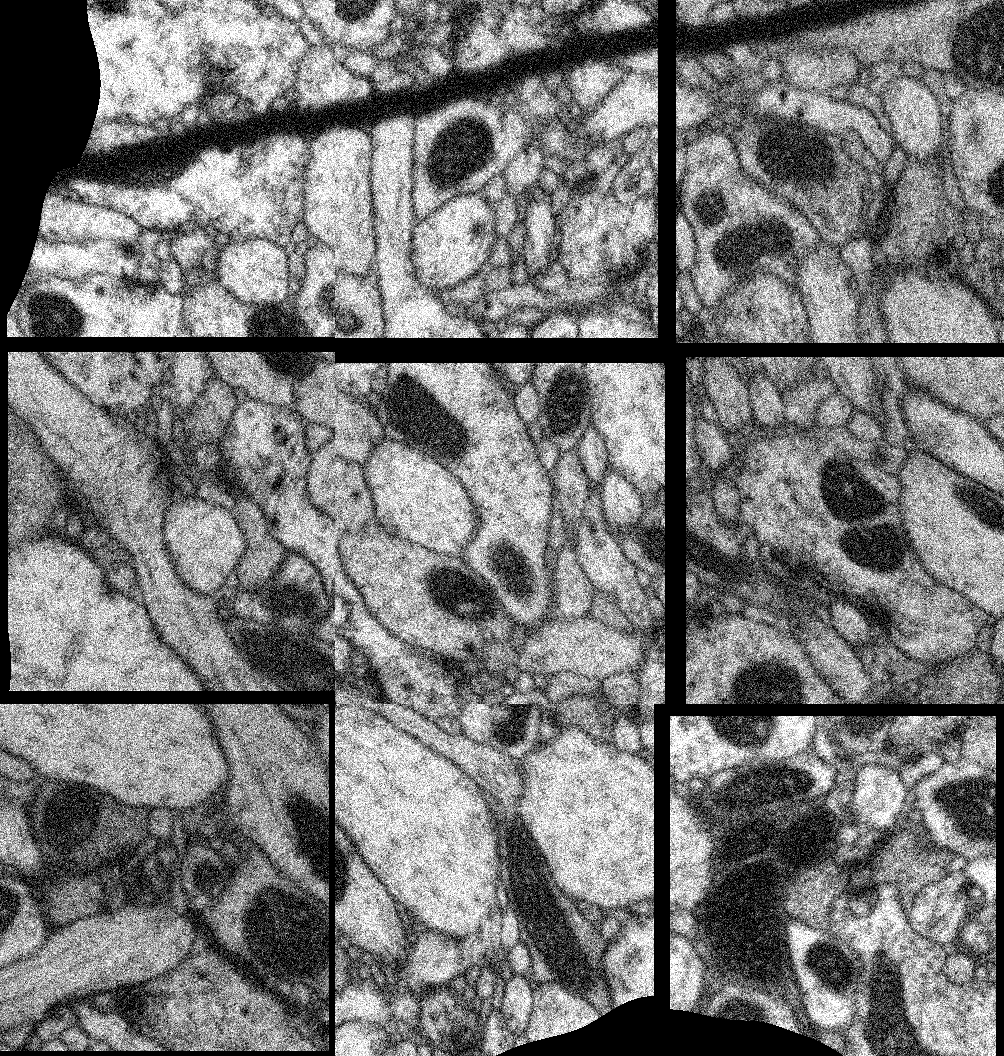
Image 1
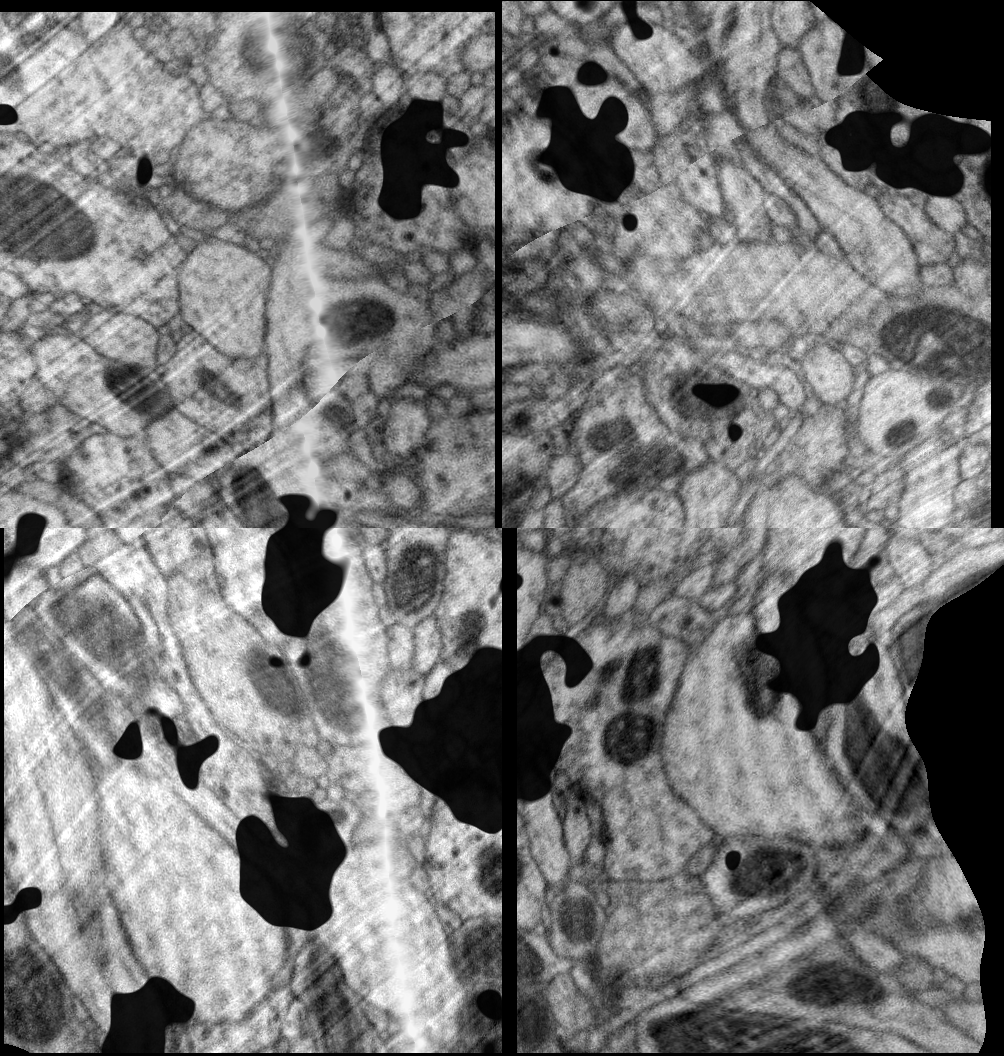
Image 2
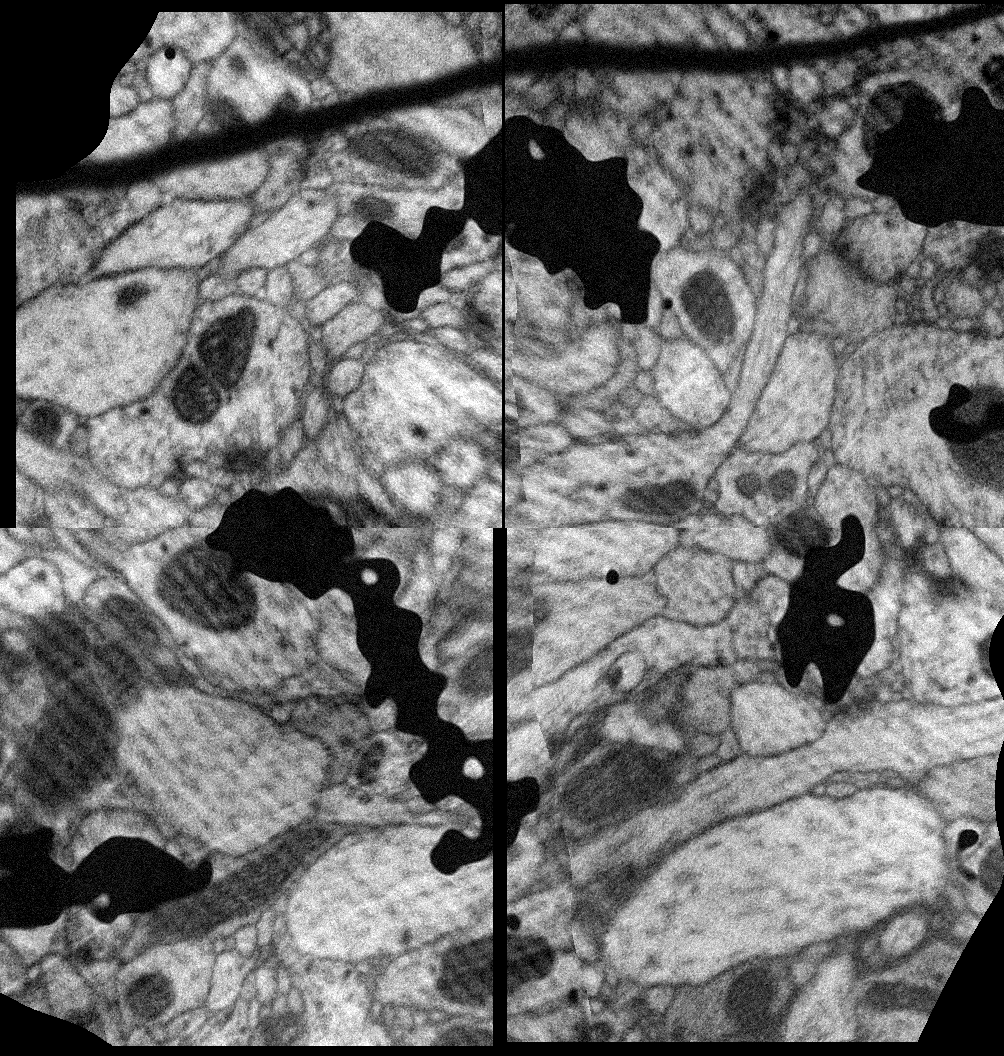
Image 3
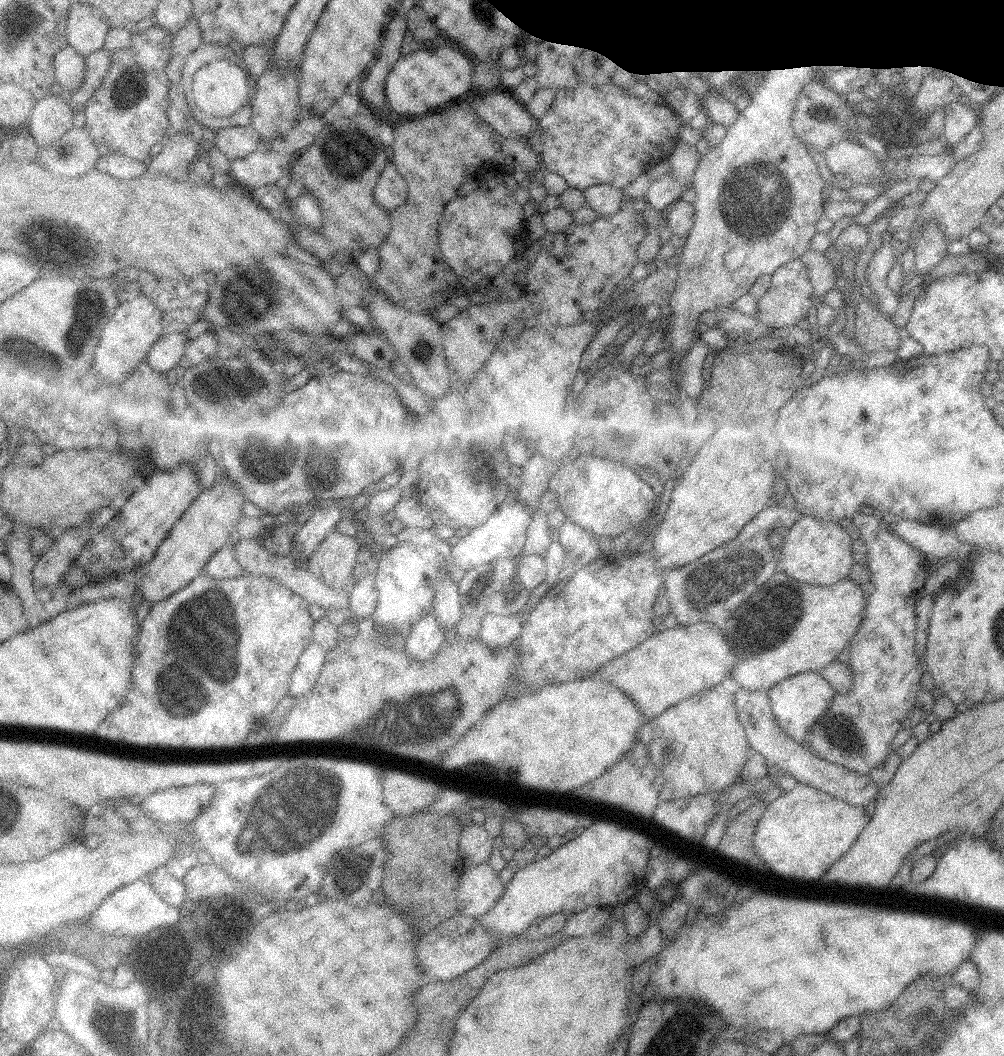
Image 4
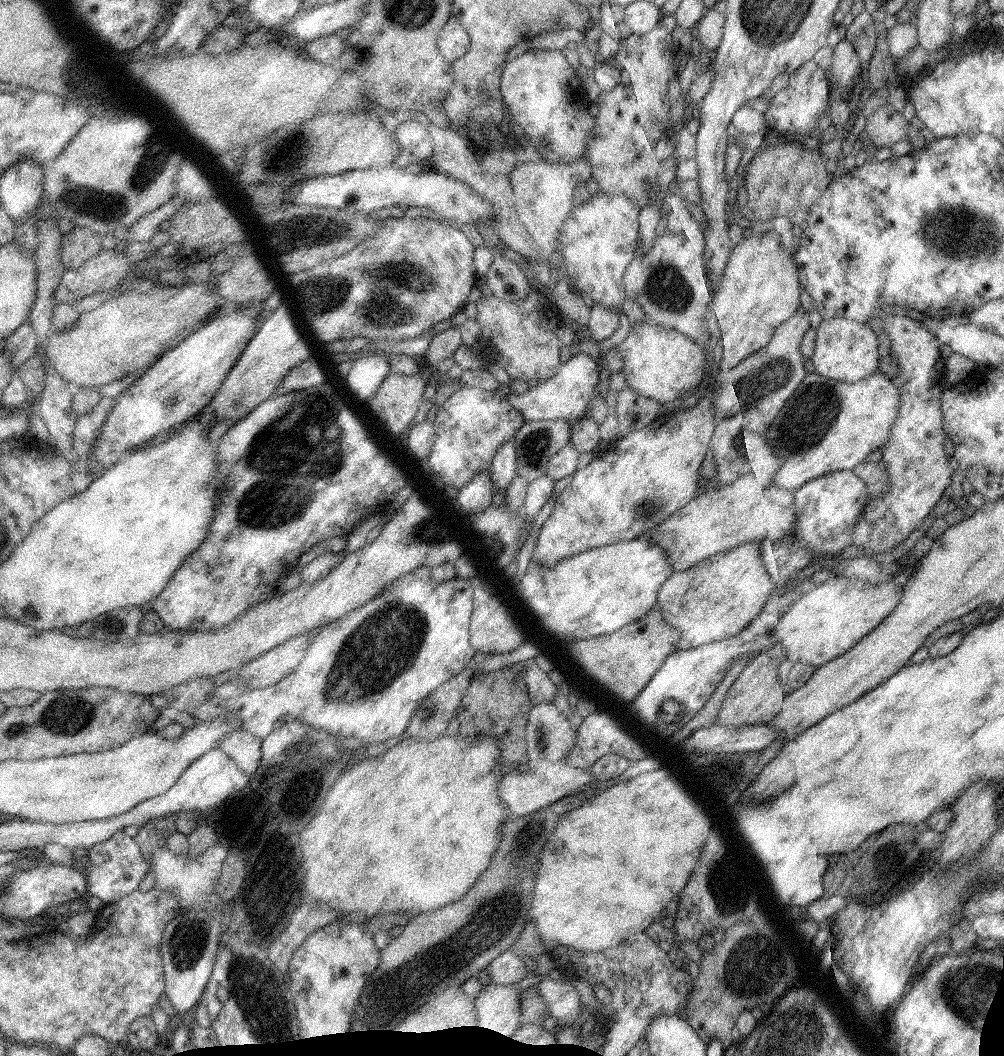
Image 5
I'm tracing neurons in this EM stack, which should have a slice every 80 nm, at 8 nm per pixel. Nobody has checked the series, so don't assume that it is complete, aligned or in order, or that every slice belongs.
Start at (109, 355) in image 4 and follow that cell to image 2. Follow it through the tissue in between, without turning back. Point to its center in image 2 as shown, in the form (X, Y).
(826, 369)

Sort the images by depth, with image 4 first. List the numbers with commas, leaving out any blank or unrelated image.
4, 5, 3, 1, 2

